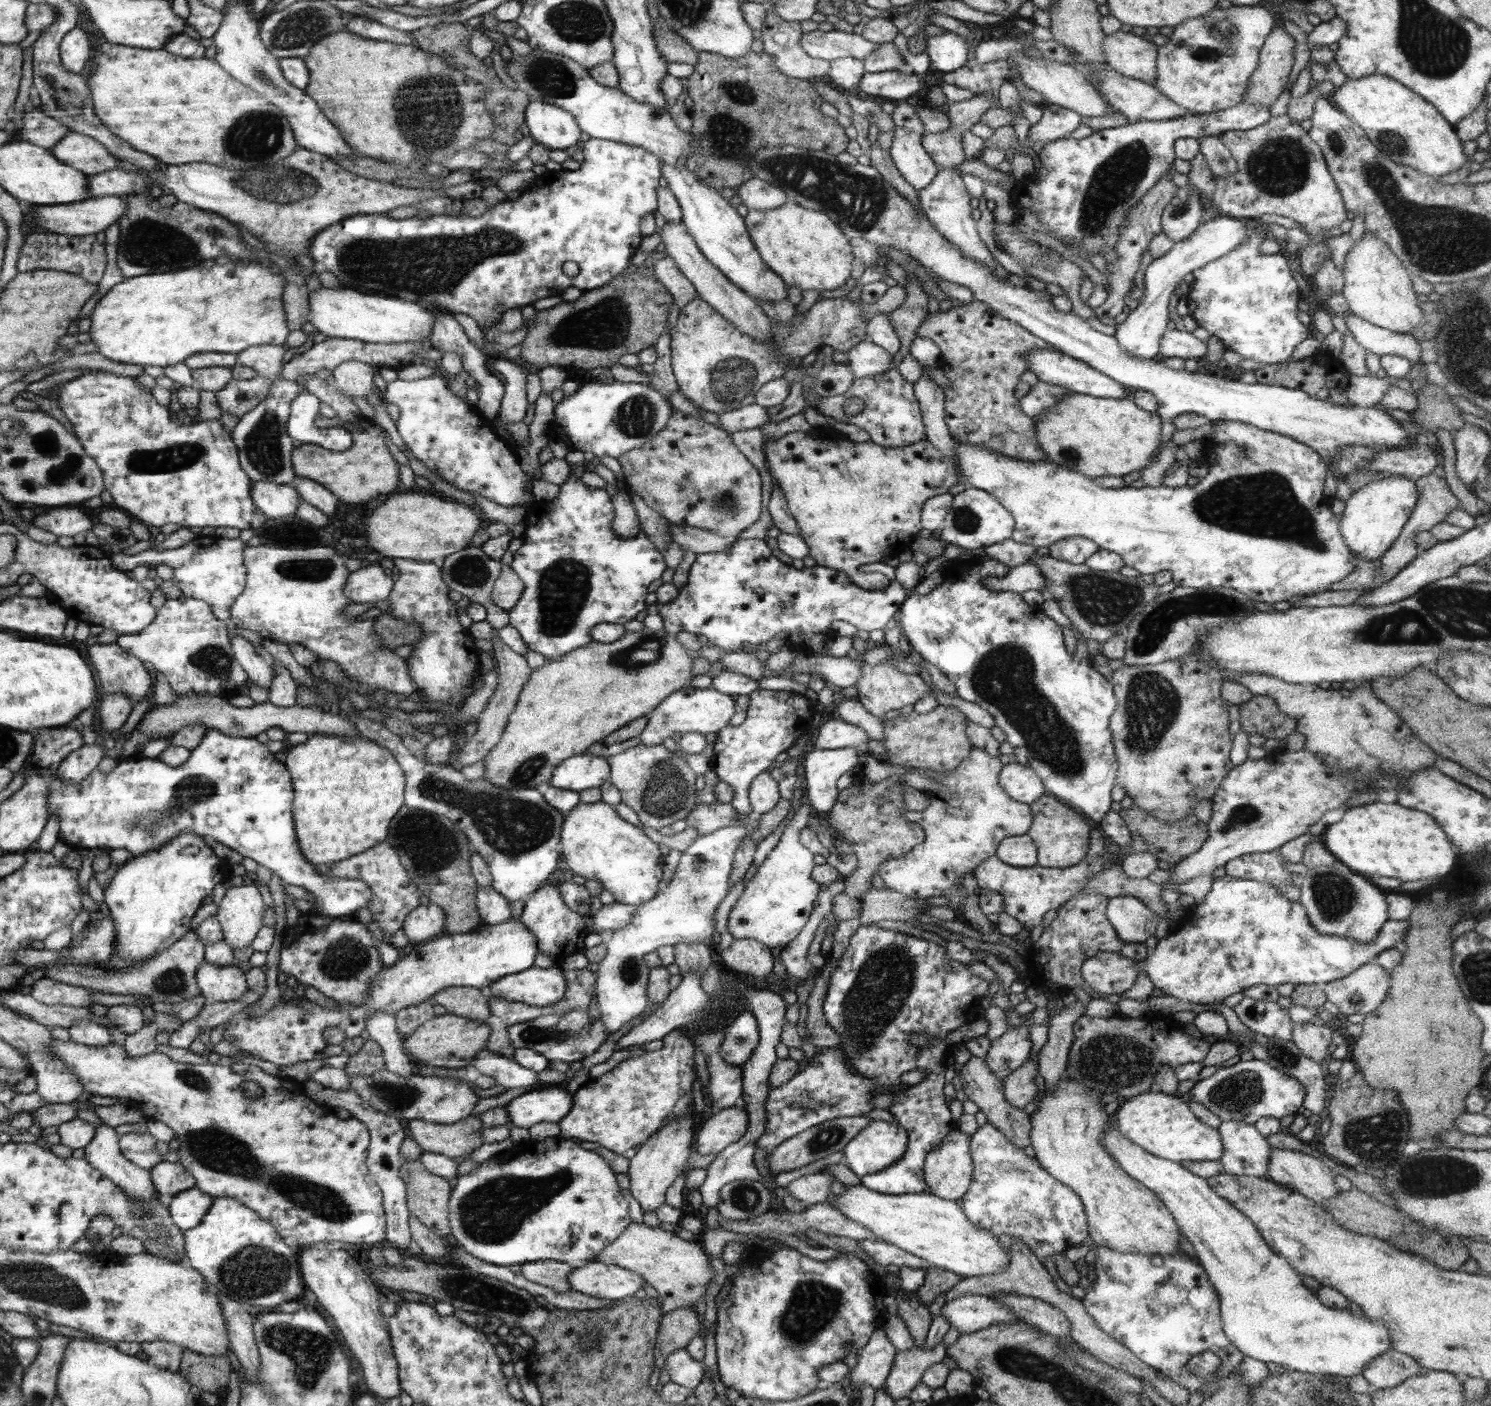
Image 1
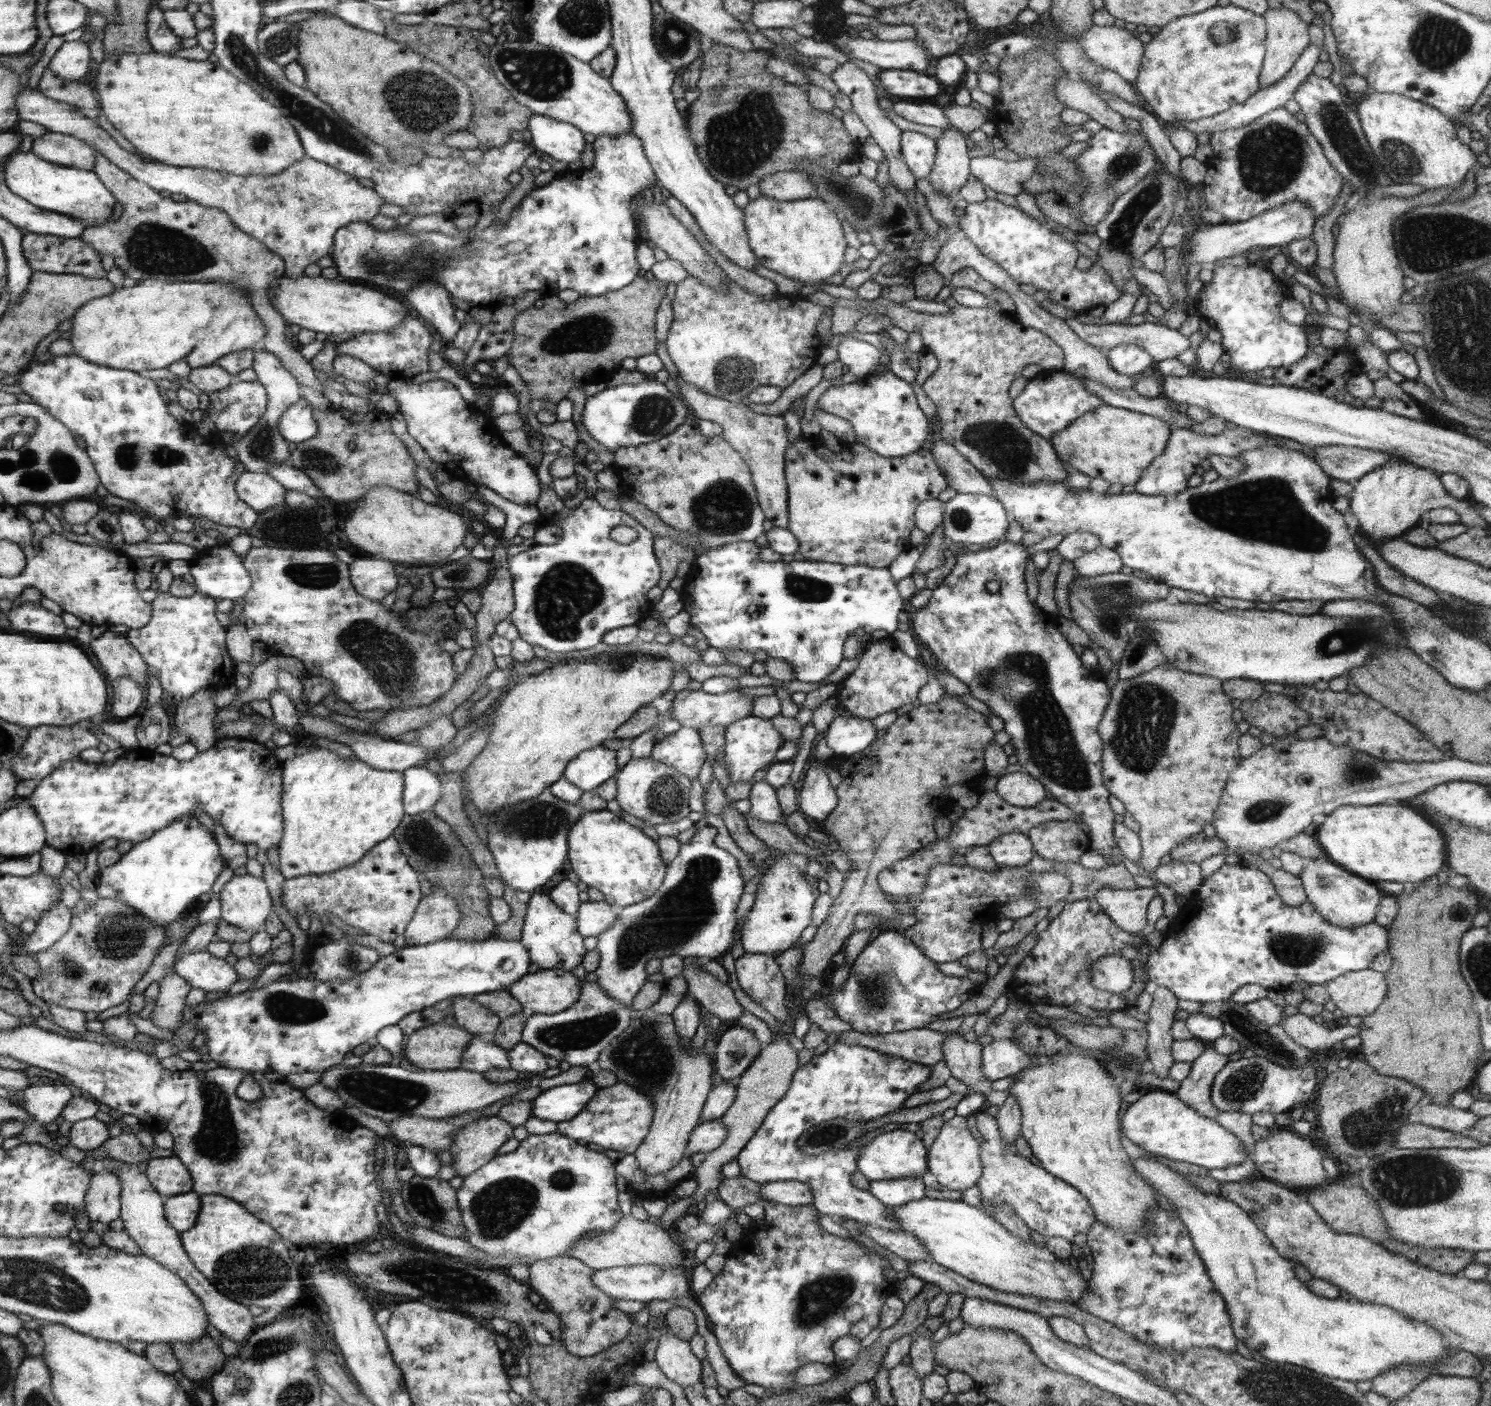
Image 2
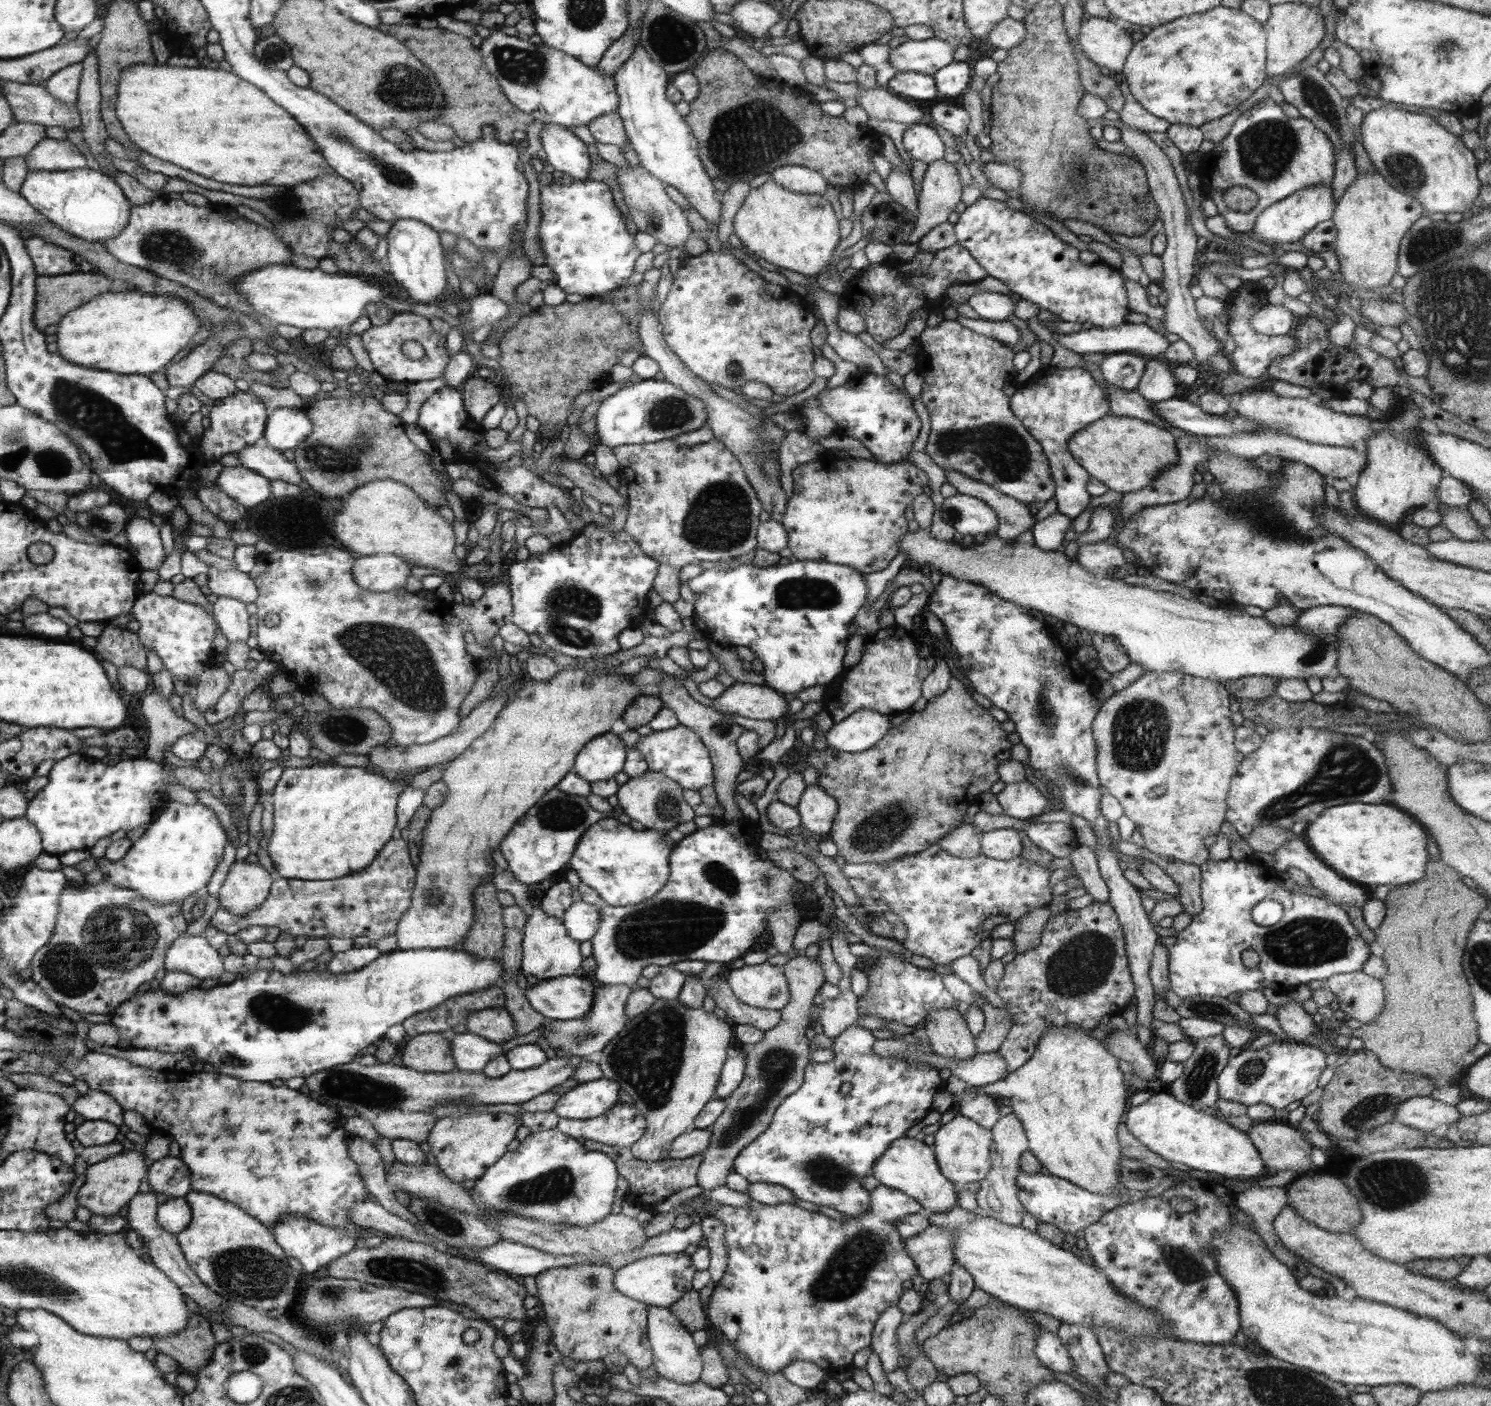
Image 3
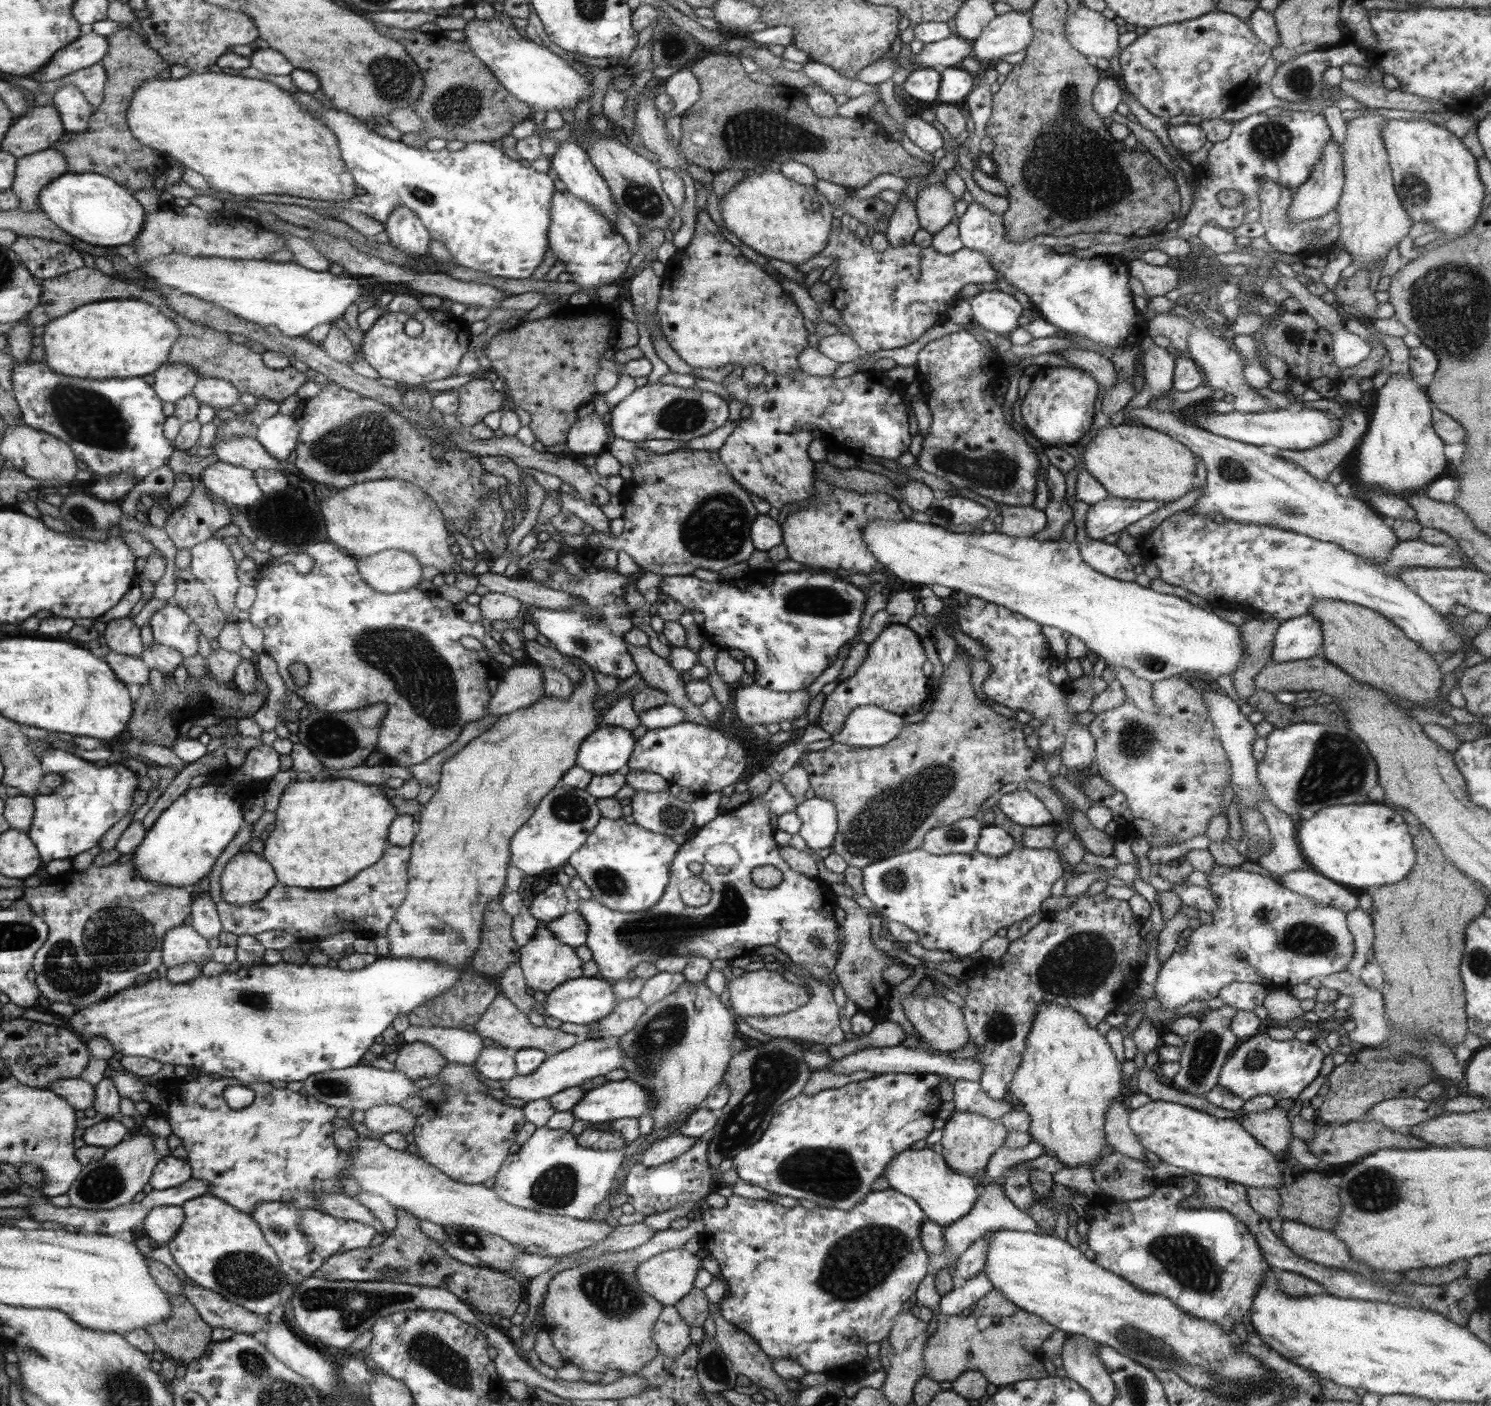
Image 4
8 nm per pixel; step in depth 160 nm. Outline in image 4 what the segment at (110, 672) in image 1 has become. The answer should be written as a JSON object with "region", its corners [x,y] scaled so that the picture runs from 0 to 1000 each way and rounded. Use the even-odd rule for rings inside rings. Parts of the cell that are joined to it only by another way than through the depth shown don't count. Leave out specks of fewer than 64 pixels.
{"region":[[[86,439],[76,440],[71,443],[71,447],[68,451],[68,454],[71,457],[70,459],[79,465],[95,468],[95,455],[94,455],[94,447],[90,445]]]}

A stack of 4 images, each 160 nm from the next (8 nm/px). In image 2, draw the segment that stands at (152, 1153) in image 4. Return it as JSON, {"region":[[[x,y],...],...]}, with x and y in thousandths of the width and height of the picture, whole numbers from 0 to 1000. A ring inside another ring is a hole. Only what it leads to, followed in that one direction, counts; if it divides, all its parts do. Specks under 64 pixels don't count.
{"region":[[[70,831],[62,834],[61,844],[58,847],[57,863],[61,868],[74,871],[81,863],[80,839],[76,832]]]}

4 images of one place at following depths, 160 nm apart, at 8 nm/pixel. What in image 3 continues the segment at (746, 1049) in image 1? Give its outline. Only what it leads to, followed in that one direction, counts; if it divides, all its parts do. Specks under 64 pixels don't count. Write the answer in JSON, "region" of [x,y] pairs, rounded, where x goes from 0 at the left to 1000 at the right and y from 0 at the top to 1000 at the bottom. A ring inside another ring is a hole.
{"region":[[[495,740],[495,743],[492,745],[492,751],[488,752],[488,757],[486,757],[482,771],[480,772],[480,781],[487,782],[496,774],[498,767],[500,765],[500,744]]]}

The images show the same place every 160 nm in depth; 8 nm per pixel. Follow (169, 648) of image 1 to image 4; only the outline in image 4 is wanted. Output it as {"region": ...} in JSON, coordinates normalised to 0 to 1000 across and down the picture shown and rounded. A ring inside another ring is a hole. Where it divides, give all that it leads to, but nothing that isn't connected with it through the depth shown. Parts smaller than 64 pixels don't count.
{"region":[[[113,427],[101,440],[103,456],[117,461],[127,468],[133,464],[133,452],[135,451],[129,439],[117,427]]]}

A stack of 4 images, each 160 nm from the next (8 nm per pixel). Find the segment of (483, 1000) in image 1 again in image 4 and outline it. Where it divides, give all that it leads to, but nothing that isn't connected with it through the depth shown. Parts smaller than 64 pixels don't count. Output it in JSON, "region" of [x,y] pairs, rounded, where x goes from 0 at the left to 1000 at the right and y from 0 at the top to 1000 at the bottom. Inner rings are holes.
{"region":[[[335,707],[329,717],[324,723],[317,729],[319,735],[324,738],[329,738],[331,743],[334,743],[344,747],[353,747],[354,745],[359,745],[359,747],[364,747],[367,751],[373,750],[380,748],[386,743],[390,742],[391,738],[386,737],[385,735],[380,735],[380,734],[376,733],[376,731],[368,731],[366,729],[364,730],[359,730],[357,728],[355,728],[353,722],[349,720],[341,710],[338,710],[337,707]]]}

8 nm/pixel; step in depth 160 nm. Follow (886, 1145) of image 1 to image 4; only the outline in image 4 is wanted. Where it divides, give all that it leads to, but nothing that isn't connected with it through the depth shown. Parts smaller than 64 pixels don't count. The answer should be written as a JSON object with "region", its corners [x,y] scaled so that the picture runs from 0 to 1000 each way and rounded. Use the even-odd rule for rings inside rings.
{"region":[[[624,815],[618,818],[612,817],[606,818],[598,825],[592,836],[598,846],[614,853],[620,862],[620,866],[626,868],[632,873],[639,871],[644,866],[647,866],[654,858],[658,847],[656,839],[652,841],[650,836],[641,835],[636,829],[633,823]]]}

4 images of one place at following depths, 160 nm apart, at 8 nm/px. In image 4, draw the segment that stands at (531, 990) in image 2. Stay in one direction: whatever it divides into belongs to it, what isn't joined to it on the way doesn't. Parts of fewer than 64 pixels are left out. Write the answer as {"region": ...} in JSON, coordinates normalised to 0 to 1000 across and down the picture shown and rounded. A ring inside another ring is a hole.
{"region":[[[385,696],[382,698],[378,698],[375,703],[372,703],[366,707],[366,712],[363,715],[360,713],[360,718],[365,722],[374,724],[376,727],[382,727],[382,728],[398,728],[404,726],[405,723],[409,723],[413,716],[414,716],[414,708],[412,699],[400,696]]]}

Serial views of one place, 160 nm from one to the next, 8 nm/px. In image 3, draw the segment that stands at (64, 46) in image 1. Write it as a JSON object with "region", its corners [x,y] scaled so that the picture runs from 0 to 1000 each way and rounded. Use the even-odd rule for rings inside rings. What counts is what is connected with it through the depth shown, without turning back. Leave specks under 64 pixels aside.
{"region":[[[54,44],[44,47],[38,50],[36,54],[34,54],[30,61],[32,66],[37,68],[42,73],[51,75],[55,50]]]}

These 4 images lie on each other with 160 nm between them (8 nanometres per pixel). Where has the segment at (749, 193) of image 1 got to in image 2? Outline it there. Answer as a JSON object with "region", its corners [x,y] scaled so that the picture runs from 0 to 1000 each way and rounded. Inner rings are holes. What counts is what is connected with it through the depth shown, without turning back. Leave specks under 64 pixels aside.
{"region":[[[524,121],[516,124],[508,131],[510,138],[520,142],[532,143],[546,140],[545,129],[535,121]]]}

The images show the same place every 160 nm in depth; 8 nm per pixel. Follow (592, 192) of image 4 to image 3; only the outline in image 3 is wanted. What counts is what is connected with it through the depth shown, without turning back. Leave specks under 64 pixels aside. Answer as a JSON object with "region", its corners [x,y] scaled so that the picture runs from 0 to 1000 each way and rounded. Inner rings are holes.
{"region":[[[367,88],[362,95],[364,105],[366,107],[366,116],[385,126],[386,129],[396,127],[396,107],[387,96],[379,90]]]}

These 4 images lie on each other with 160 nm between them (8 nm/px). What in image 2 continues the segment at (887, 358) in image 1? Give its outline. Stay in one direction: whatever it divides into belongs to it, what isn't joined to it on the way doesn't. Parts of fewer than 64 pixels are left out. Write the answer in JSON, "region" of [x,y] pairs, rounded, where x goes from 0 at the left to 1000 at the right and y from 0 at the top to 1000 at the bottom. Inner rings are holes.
{"region":[[[569,238],[562,245],[561,251],[562,256],[569,262],[563,272],[574,272],[581,268],[592,255],[592,251],[588,246]]]}

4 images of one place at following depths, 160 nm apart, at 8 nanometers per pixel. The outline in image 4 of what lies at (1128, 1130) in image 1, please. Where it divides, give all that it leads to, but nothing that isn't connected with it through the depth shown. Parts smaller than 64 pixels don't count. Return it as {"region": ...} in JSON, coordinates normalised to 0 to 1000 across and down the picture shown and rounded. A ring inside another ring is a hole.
{"region":[[[772,782],[757,792],[757,802],[769,818],[776,821],[779,826],[794,831],[798,834],[822,839],[838,845],[858,845],[865,841],[860,833],[860,824],[850,819],[836,804],[834,804],[830,796],[817,795],[788,784]]]}

